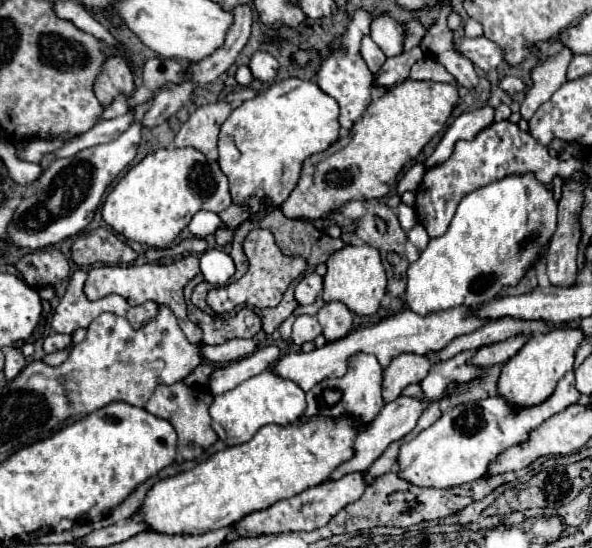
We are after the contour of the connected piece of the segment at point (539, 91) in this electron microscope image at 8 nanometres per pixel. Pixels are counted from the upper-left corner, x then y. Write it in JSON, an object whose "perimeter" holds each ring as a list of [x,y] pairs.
{"perimeter":[[[562,50],[532,70],[532,86],[528,88],[520,108],[520,114],[526,122],[534,116],[540,104],[544,104],[566,82],[566,68],[570,64],[570,58],[572,54],[568,54],[568,50]]]}

